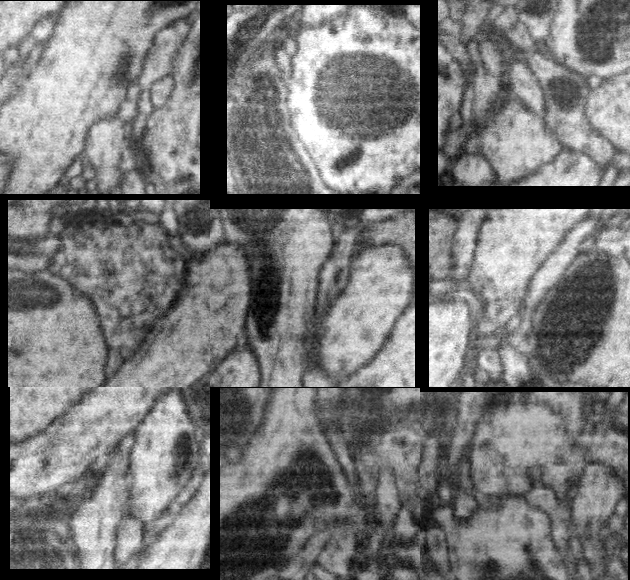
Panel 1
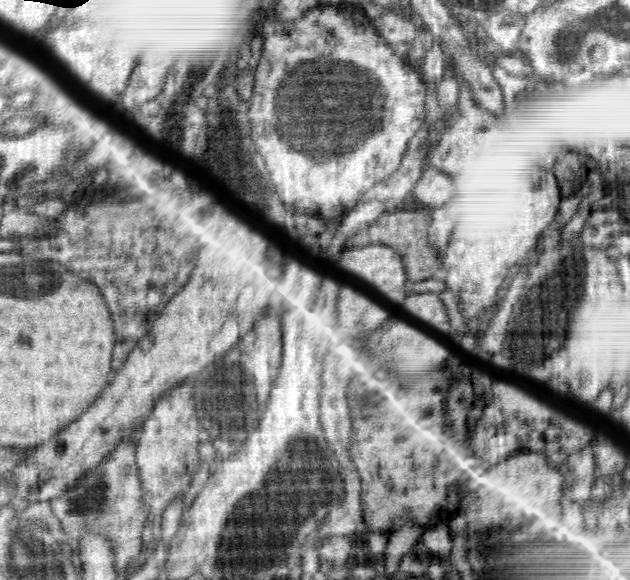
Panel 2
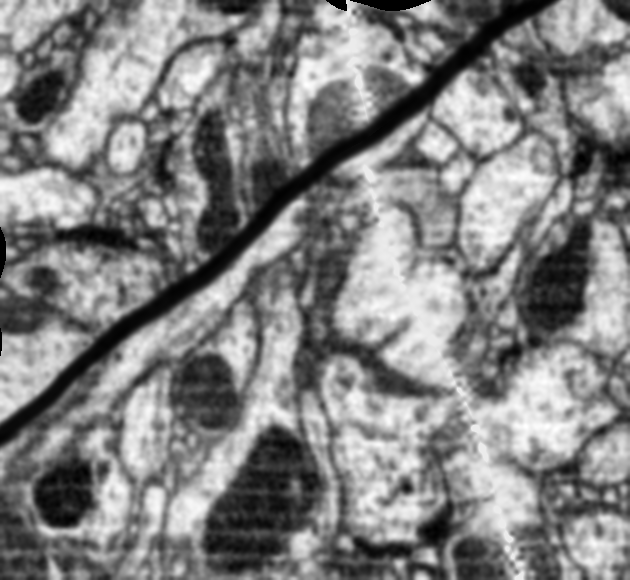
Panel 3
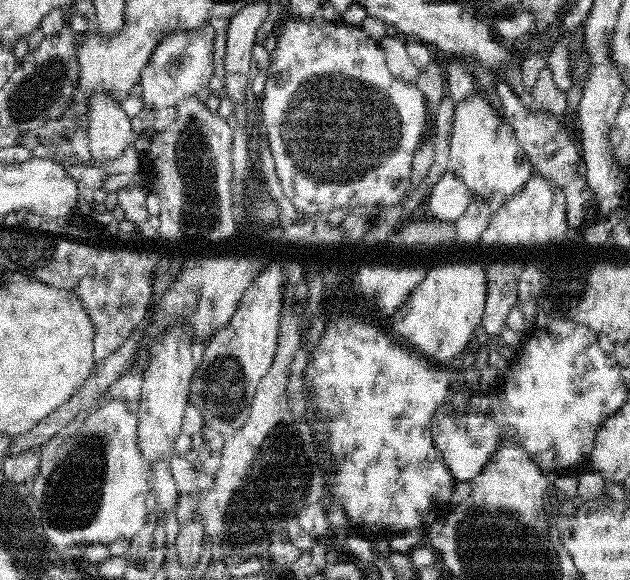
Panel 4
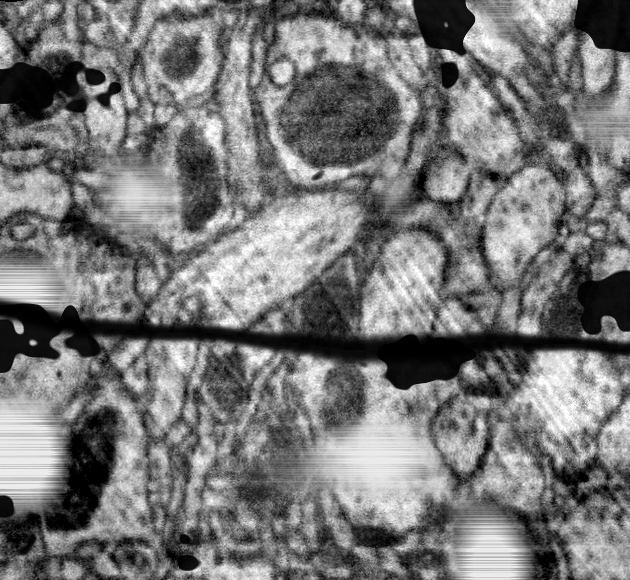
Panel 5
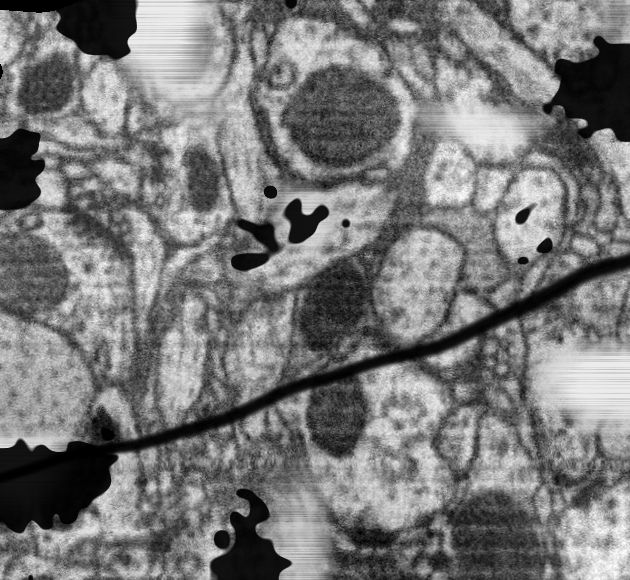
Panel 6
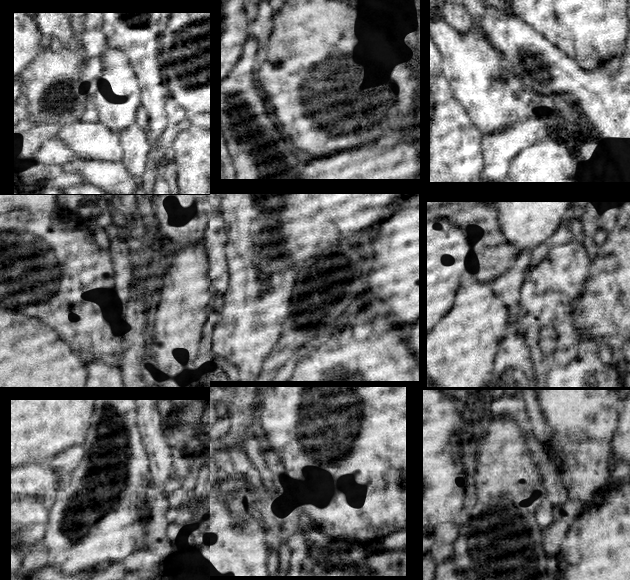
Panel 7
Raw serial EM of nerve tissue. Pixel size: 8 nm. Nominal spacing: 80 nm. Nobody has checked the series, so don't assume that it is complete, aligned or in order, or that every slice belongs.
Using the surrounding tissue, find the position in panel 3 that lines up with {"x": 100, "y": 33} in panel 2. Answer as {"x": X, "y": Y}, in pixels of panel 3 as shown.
{"x": 134, "y": 33}

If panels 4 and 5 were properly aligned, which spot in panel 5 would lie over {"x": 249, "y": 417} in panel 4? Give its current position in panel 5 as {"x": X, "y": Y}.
{"x": 249, "y": 410}

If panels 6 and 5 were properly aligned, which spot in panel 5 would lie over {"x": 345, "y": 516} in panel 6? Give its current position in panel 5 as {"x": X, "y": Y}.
{"x": 350, "y": 514}

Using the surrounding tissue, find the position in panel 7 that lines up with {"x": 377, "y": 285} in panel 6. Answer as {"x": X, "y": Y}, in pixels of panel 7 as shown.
{"x": 370, "y": 264}

